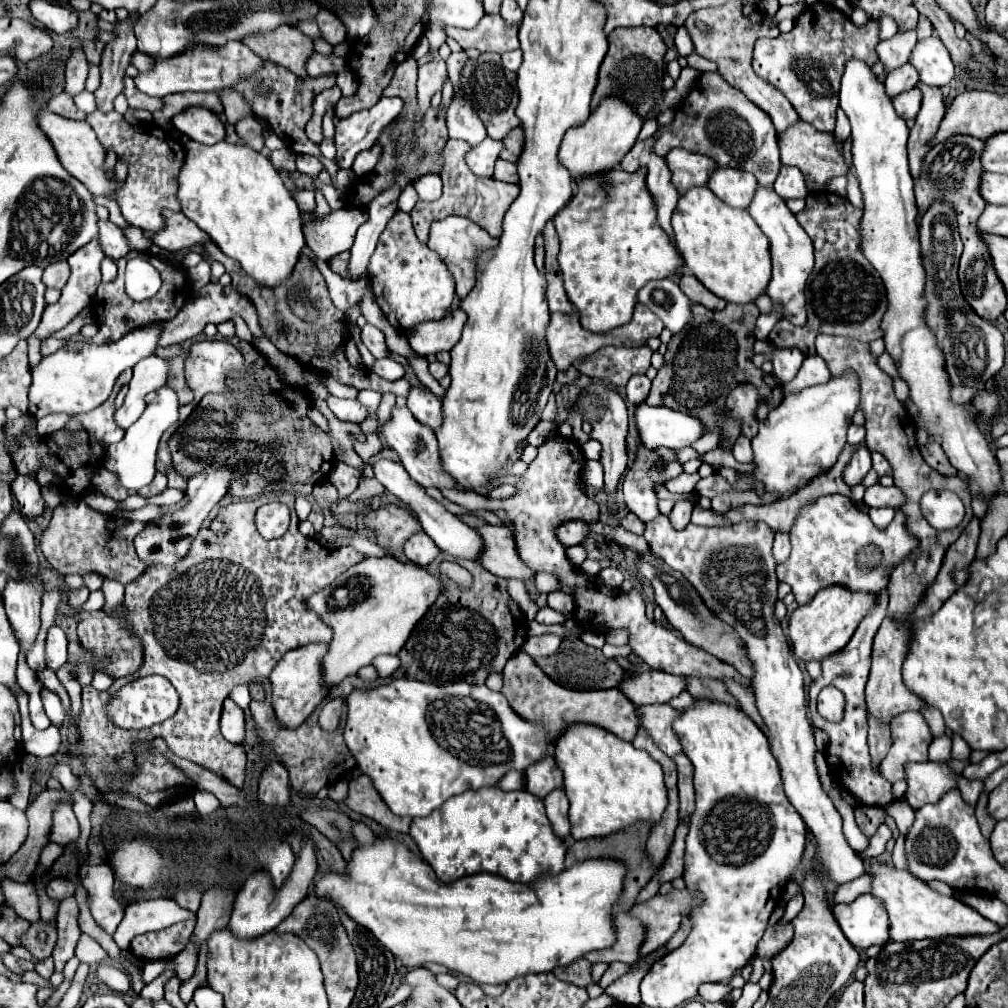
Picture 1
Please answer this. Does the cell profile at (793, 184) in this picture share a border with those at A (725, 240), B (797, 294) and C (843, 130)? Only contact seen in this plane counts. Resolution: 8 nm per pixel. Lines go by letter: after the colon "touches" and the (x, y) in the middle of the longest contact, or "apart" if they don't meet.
A: apart
B: touches (778, 195)
C: apart

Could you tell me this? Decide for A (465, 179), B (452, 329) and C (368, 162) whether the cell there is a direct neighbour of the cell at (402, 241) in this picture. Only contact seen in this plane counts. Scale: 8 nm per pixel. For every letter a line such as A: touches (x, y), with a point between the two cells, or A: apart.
A: touches (414, 230)
B: touches (427, 321)
C: apart

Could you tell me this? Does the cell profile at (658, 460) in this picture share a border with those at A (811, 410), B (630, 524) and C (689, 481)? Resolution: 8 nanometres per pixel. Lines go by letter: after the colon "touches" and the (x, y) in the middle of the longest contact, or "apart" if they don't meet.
A: apart
B: touches (637, 516)
C: touches (673, 478)

